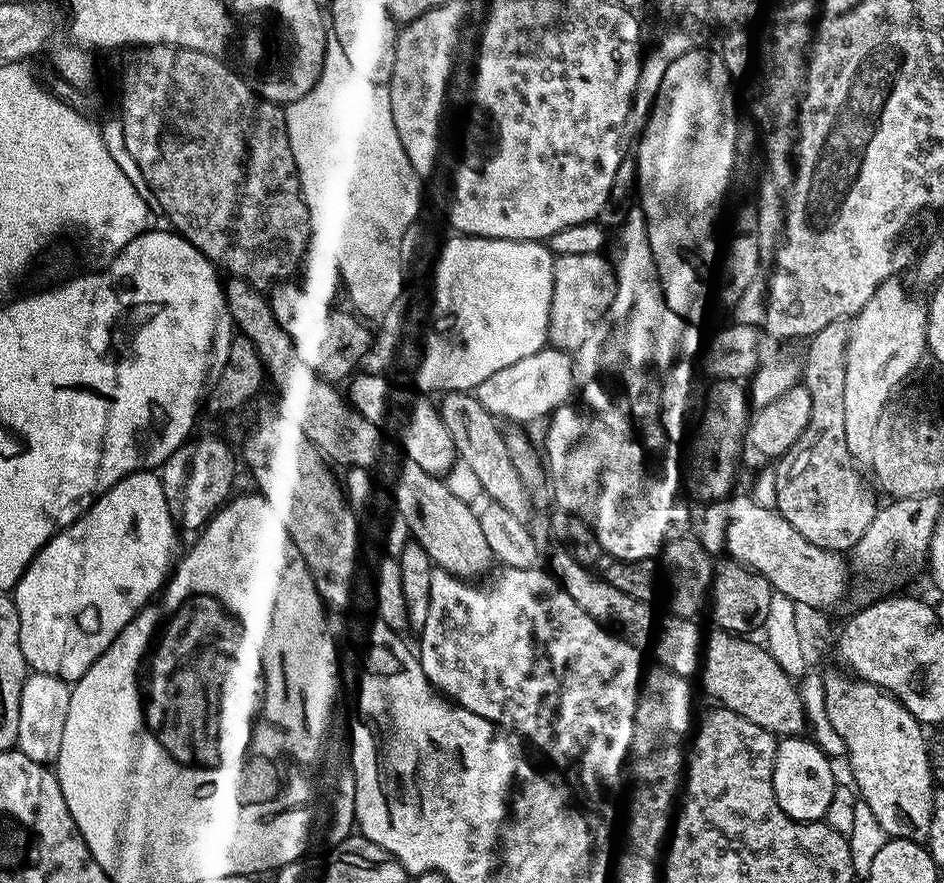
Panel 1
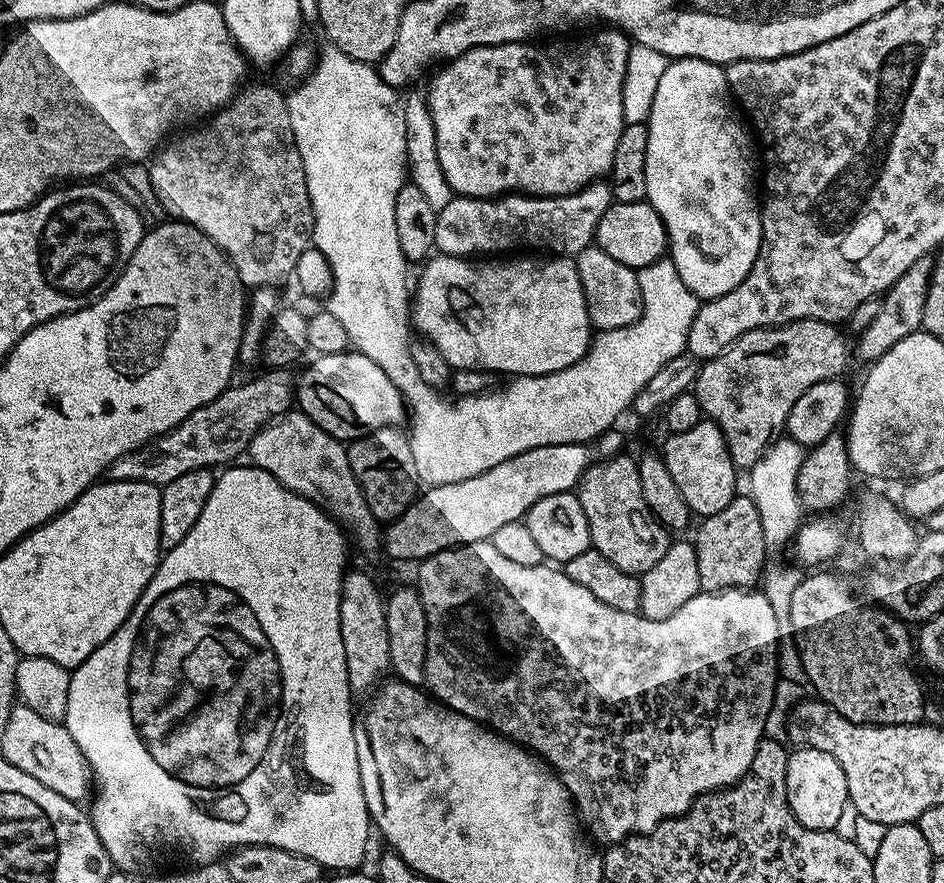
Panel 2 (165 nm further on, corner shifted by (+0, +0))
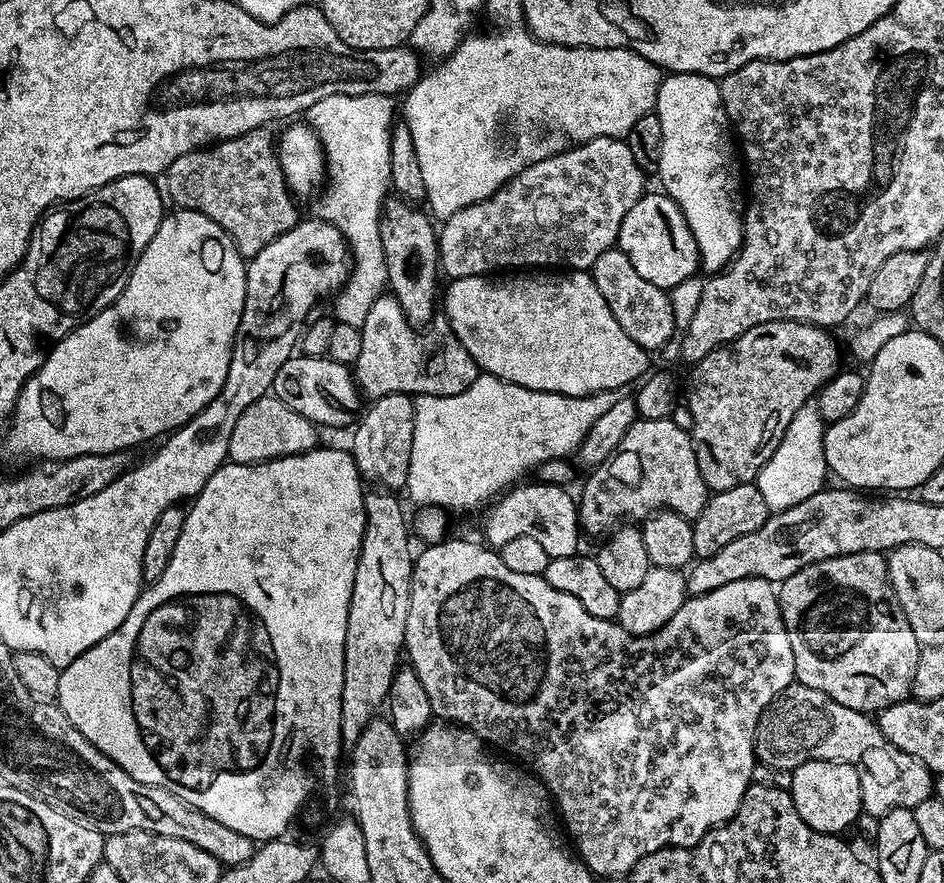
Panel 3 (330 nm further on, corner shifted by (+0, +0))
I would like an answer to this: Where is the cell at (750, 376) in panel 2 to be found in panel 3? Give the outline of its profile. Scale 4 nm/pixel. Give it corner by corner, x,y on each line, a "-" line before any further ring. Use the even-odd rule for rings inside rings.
793,320
762,322
762,326
754,326
750,330
746,330
746,334
742,334
737,340
733,340
731,344
723,344
721,348
708,352
706,358
699,360
691,369
692,401
687,407
694,418
694,426
690,435
692,445
696,451
696,457
698,458
698,470
702,470
702,478
712,492
730,490
730,486
742,486
743,484
753,483
758,470
762,470
762,466
766,466
766,462
770,462
770,454
774,454
774,450
778,450
778,442
782,442
782,438
786,434
786,426
790,426
790,422
794,422
794,414
798,414
798,410
802,410
802,406
815,397
816,393
823,388
824,383
836,375
838,371
838,365
836,365
836,344
828,336
831,335
825,329
819,328
817,324
803,324

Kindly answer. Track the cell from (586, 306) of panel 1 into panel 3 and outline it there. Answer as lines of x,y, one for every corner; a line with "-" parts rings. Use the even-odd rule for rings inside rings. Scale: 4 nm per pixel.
614,246
598,254
598,262
592,264
590,271
602,298
606,298
606,306
610,306
610,314
618,318
618,326
622,326
622,330
626,330
638,346
652,354
655,348
656,351
663,349
673,339
672,332
677,331
677,326
671,295
665,289
654,286
654,282
646,282
619,247

